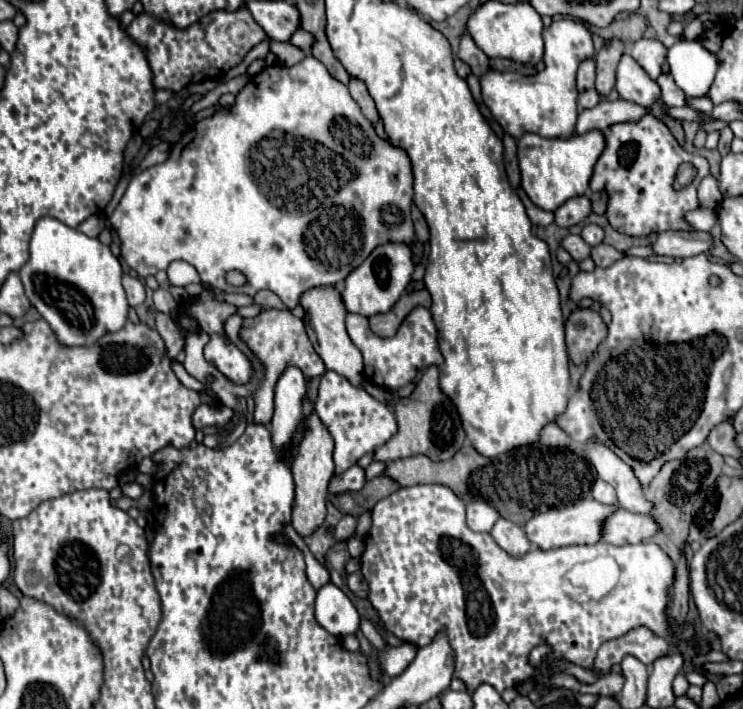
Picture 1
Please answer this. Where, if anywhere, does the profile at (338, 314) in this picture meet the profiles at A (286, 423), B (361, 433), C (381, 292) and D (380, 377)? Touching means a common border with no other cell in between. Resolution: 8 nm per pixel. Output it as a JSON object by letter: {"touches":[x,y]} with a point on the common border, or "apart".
{"A":"apart","B":{"touches":[343,376]},"C":{"touches":[342,301]},"D":{"touches":[355,346]}}

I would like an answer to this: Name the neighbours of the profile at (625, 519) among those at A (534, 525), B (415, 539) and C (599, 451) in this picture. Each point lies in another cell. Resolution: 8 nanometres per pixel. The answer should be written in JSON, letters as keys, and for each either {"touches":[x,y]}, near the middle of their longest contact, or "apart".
{"A":{"touches":[603,521]},"B":{"touches":[624,544]},"C":{"touches":[635,512]}}

